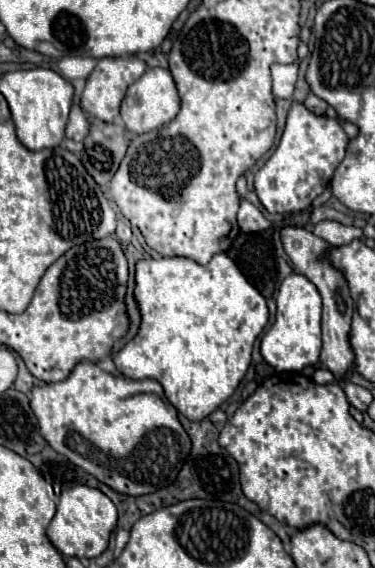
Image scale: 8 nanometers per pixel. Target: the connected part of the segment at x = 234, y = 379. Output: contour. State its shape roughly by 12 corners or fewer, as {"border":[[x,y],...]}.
{"border":[[227,254],[137,262],[117,370],[189,420],[235,392],[269,320]]}

